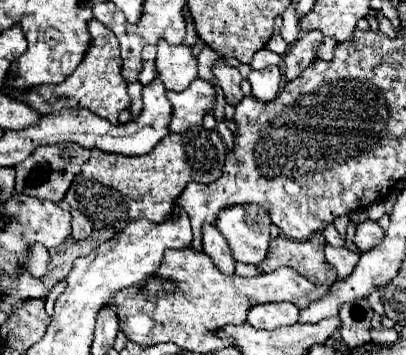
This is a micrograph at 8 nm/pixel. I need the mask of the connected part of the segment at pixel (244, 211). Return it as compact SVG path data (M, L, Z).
M236 204L224 208L214 226L226 238L236 262L258 264L270 244L270 224L270 216L260 204Z

